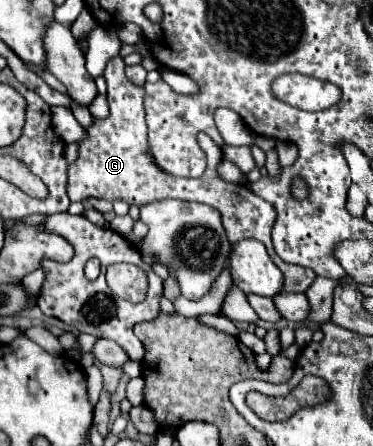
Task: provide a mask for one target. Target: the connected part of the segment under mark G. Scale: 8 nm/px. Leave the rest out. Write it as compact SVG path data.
M117 55L117 57L111 57L109 63L105 65L107 100L111 107L111 115L107 119L95 119L93 127L87 129L89 139L79 143L79 157L73 165L69 165L69 185L67 185L69 199L71 201L85 201L89 197L109 199L109 201L123 199L129 205L147 205L151 201L171 197L171 199L211 205L221 213L223 227L227 231L229 241L237 243L241 239L259 239L265 243L269 257L285 275L283 293L303 293L315 281L317 275L307 267L289 265L281 261L281 257L277 257L271 243L271 229L277 219L277 211L273 209L271 203L251 193L245 185L227 183L217 175L217 165L221 163L223 153L209 135L201 133L197 137L197 143L207 157L207 169L201 179L173 177L153 163L153 157L149 153L149 143L147 143L147 123L145 123L145 111L143 111L145 91L127 79L121 63L123 59Z

